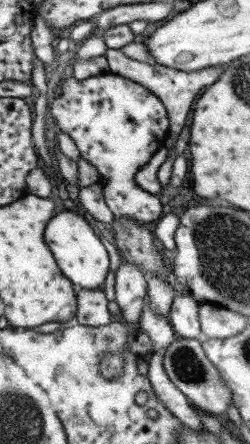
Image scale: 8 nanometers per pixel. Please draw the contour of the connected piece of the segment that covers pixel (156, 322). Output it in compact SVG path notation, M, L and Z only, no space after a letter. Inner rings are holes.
M149 298L145 300L143 312L141 312L141 318L139 318L139 327L141 327L141 330L145 330L145 334L149 336L152 350L155 352L170 346L176 340L175 332L169 324L169 319L155 314L148 302Z

